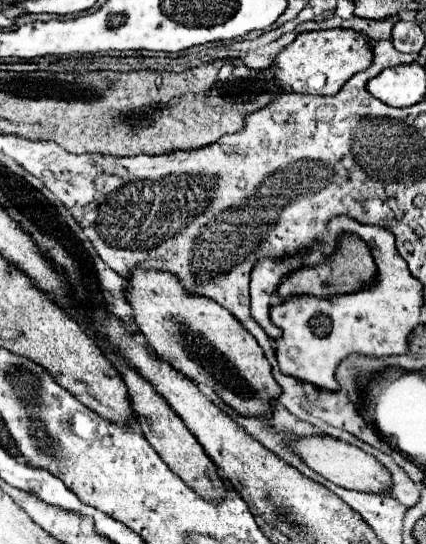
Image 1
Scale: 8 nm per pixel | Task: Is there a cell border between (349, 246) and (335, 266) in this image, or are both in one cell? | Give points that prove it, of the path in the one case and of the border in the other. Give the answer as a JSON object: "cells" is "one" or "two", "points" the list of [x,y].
{"cells":"one","points":[[341,266]]}

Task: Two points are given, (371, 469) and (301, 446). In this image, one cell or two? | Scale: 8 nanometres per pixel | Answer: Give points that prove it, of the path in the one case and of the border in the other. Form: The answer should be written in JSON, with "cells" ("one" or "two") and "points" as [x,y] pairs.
{"cells":"one","points":[[336,463]]}

